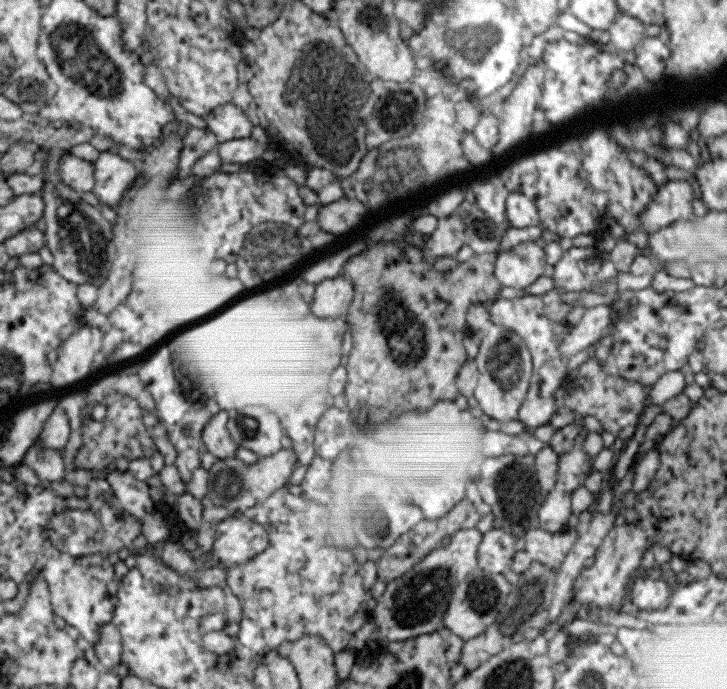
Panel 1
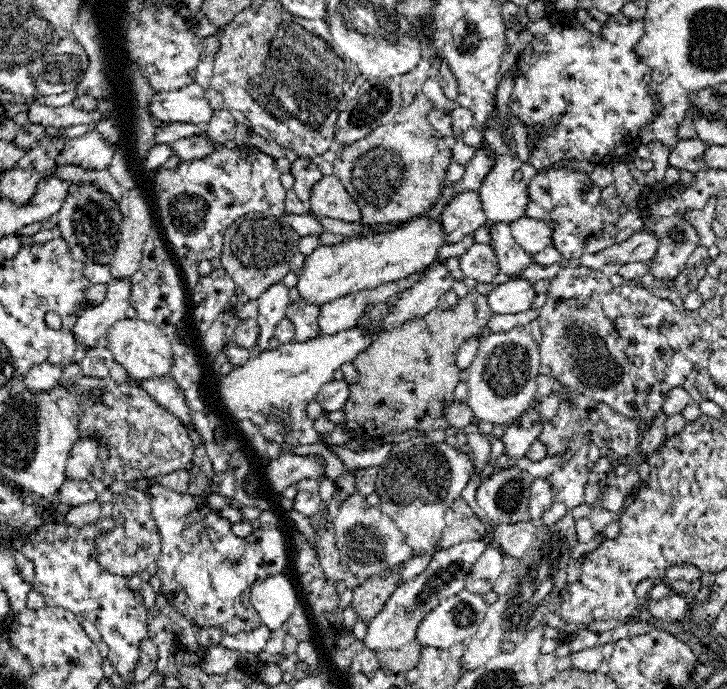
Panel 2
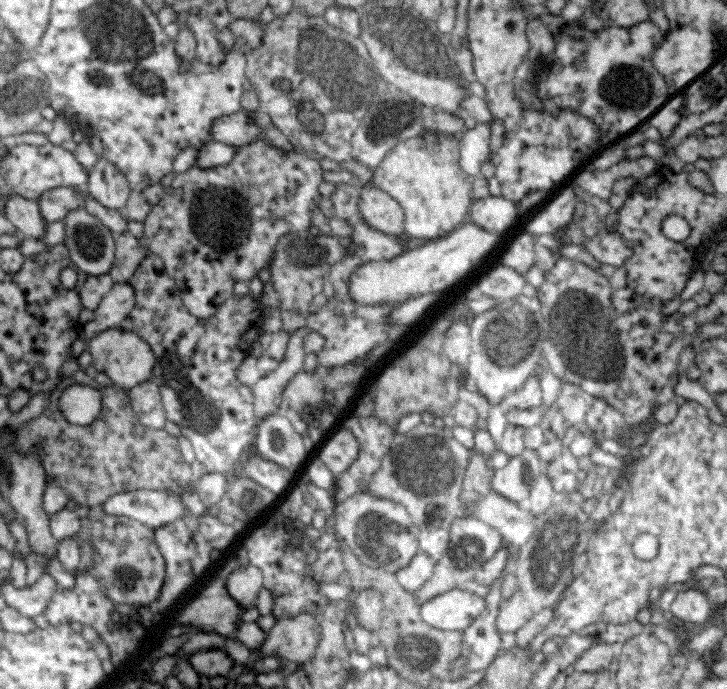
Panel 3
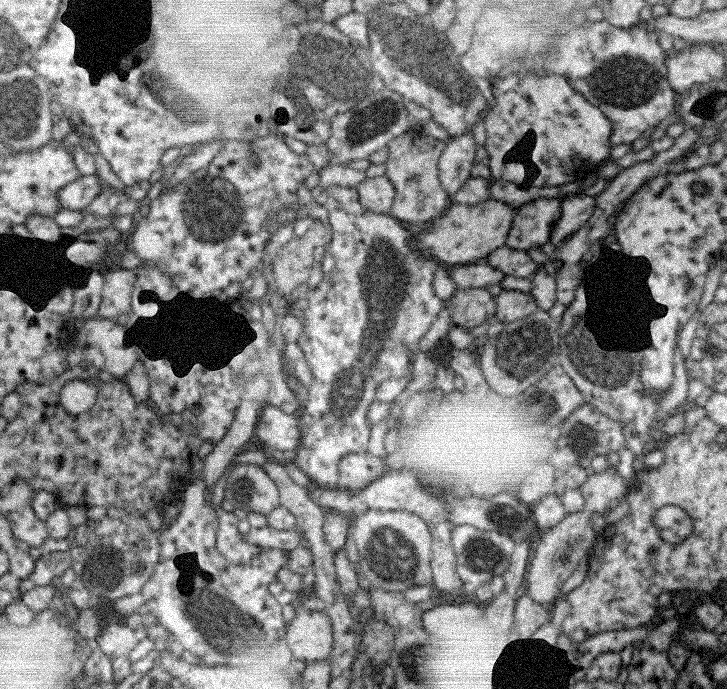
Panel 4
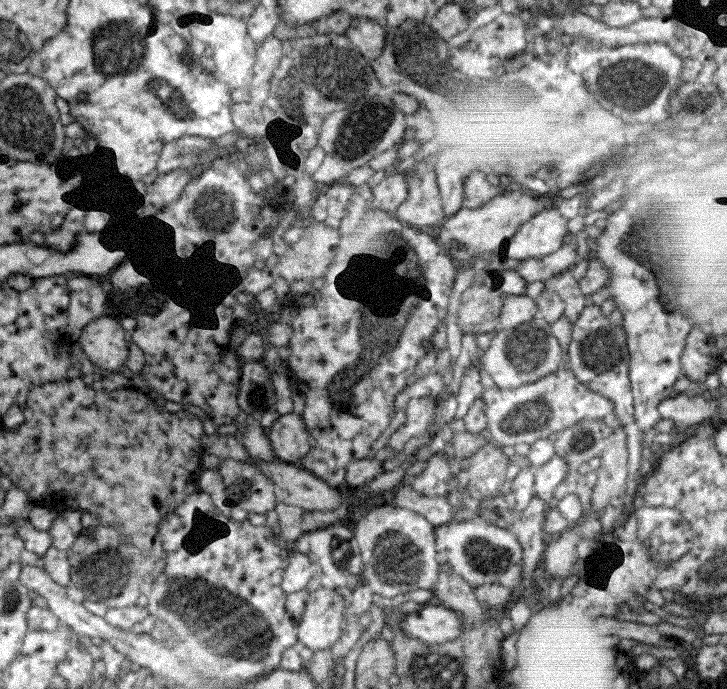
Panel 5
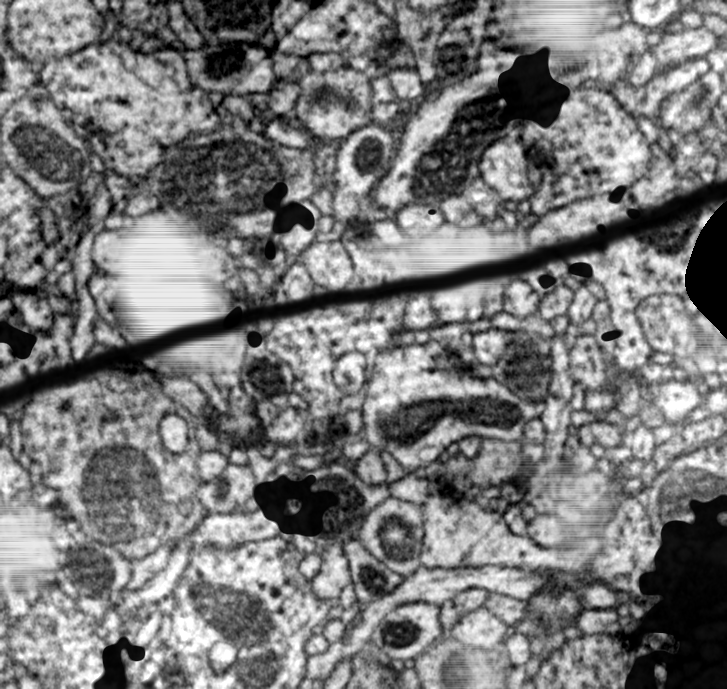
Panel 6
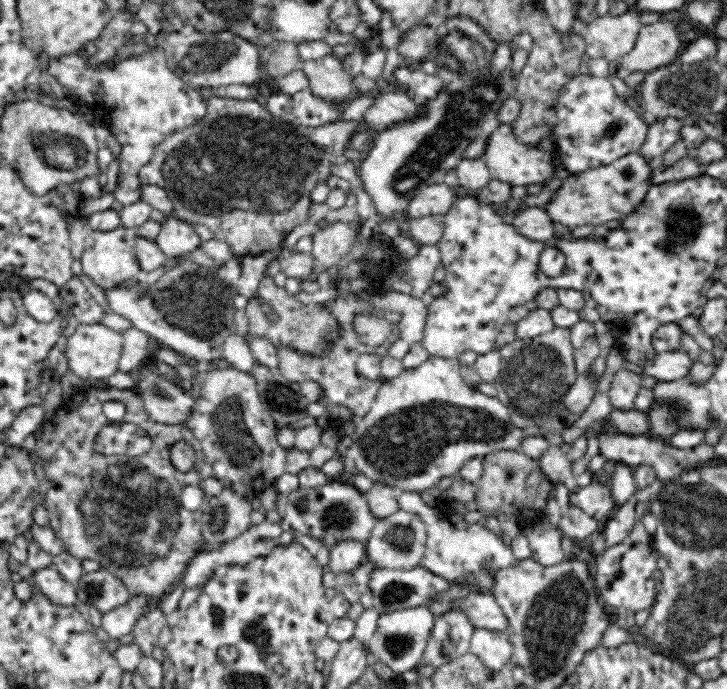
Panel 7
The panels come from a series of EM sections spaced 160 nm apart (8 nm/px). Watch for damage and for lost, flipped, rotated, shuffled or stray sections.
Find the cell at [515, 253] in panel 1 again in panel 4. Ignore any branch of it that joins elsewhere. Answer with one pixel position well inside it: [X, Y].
[511, 306]

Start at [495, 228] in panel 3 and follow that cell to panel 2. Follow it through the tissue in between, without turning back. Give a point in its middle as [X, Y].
[464, 216]

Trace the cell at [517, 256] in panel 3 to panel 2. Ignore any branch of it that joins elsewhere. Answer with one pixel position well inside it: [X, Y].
[513, 259]

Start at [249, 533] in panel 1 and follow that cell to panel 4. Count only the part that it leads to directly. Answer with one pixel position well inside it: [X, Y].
[221, 611]

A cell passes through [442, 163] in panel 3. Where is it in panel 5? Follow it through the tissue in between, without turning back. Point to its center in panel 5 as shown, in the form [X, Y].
[423, 208]

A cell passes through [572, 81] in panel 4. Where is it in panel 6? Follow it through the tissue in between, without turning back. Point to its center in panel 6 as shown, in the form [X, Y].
[646, 100]

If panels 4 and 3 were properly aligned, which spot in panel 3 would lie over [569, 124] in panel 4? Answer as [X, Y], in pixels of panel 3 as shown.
[579, 134]

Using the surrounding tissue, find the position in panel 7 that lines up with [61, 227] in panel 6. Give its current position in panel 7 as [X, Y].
[57, 215]

